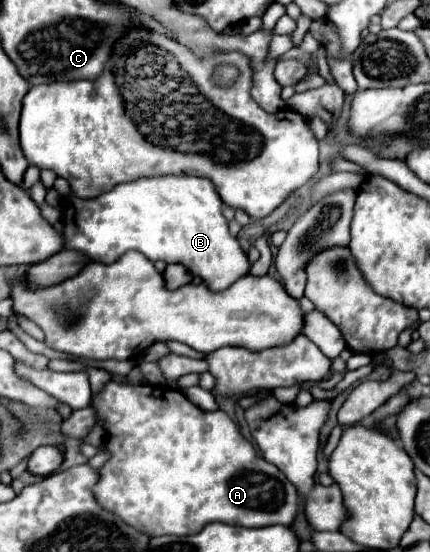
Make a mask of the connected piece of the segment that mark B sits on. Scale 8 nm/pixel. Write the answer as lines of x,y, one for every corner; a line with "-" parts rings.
187,175
121,183
95,199
69,195
63,211
65,249
89,255
99,263
113,263
129,249
135,249
151,261
165,261
167,265
179,263
211,291
223,291
247,275
251,263
237,239
229,235
221,209
223,203
213,183

